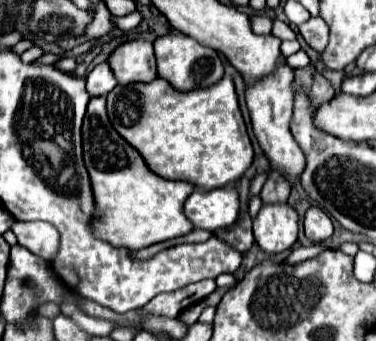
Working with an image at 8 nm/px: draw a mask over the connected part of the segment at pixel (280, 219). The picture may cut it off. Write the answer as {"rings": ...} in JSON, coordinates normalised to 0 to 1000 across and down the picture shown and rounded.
{"rings":[[[697,601],[676,642],[676,701],[713,742],[745,742],[793,695],[793,625],[761,601]]]}

